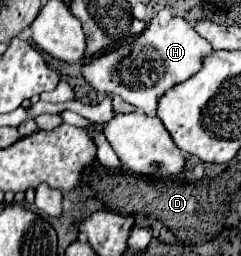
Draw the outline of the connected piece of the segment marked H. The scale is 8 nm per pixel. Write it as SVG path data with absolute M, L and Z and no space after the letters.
M154 17L136 41L82 65L82 75L96 91L120 95L126 103L132 103L140 111L154 115L164 93L196 75L202 69L202 61L212 53L212 45L198 35L186 19L174 17L166 27L162 27Z

